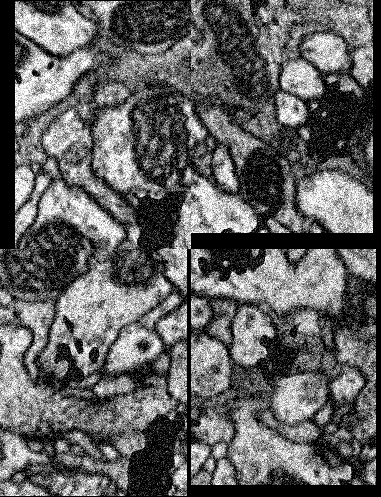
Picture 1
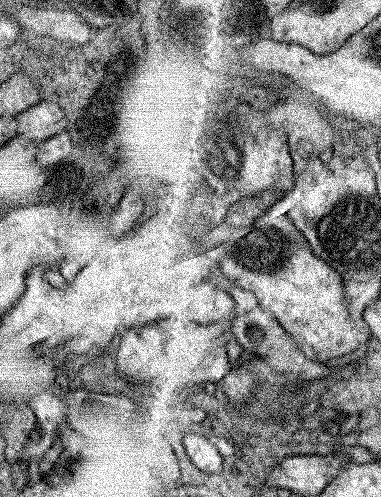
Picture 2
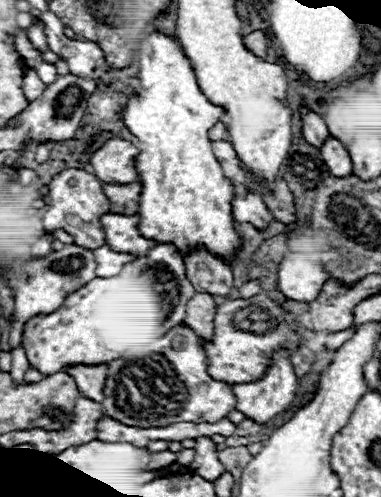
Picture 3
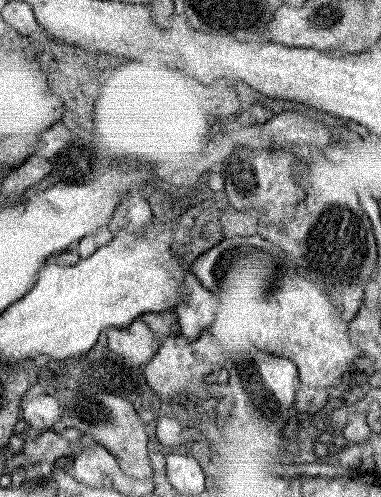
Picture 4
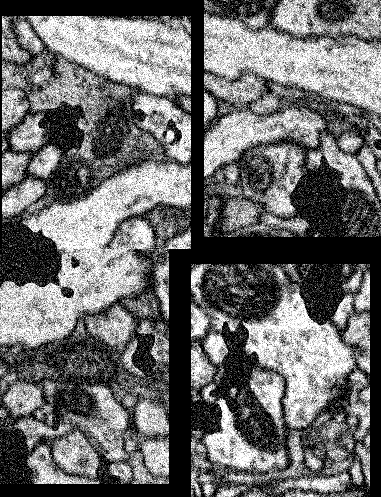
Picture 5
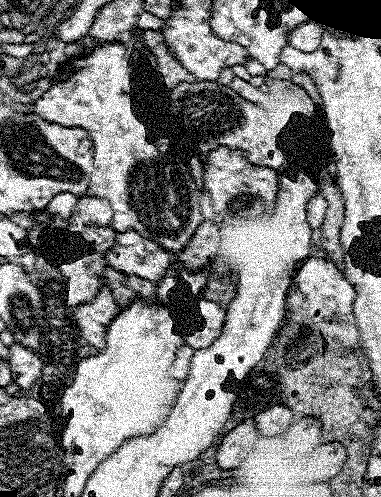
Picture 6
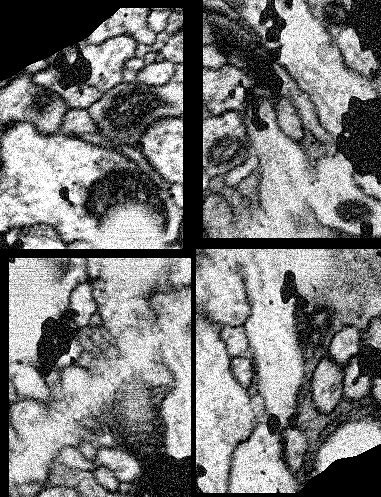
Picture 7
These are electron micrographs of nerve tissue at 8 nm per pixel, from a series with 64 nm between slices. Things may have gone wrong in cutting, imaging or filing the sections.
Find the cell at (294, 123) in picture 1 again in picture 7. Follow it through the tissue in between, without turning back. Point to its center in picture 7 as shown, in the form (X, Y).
(345, 344)

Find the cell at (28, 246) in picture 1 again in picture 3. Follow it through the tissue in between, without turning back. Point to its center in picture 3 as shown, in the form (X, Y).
(131, 396)

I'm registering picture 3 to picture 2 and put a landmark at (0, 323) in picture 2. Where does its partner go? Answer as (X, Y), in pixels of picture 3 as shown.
(188, 68)

